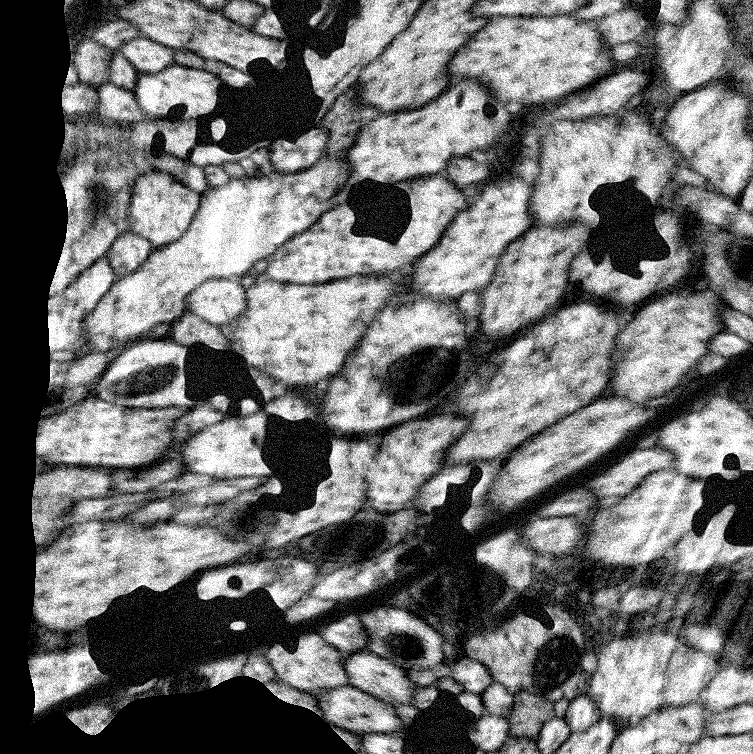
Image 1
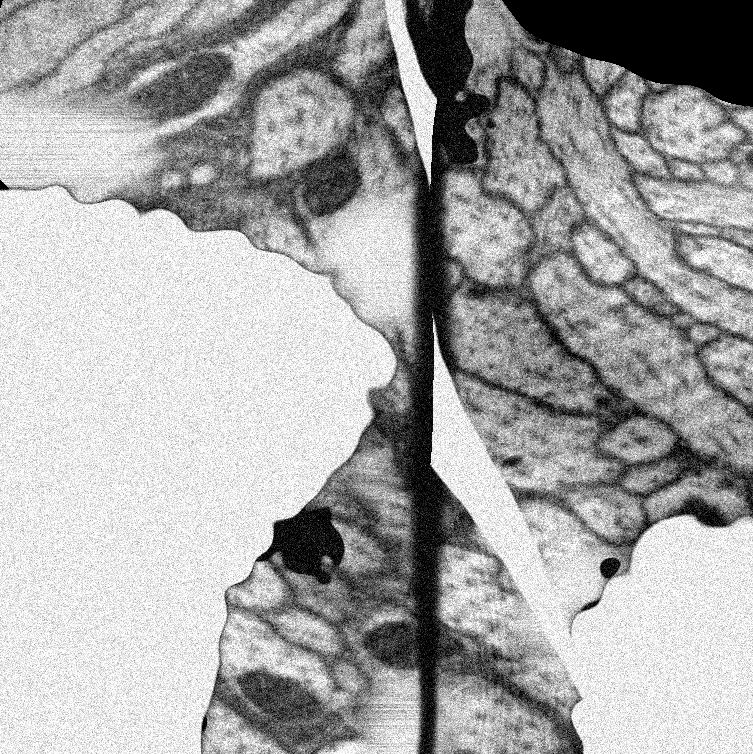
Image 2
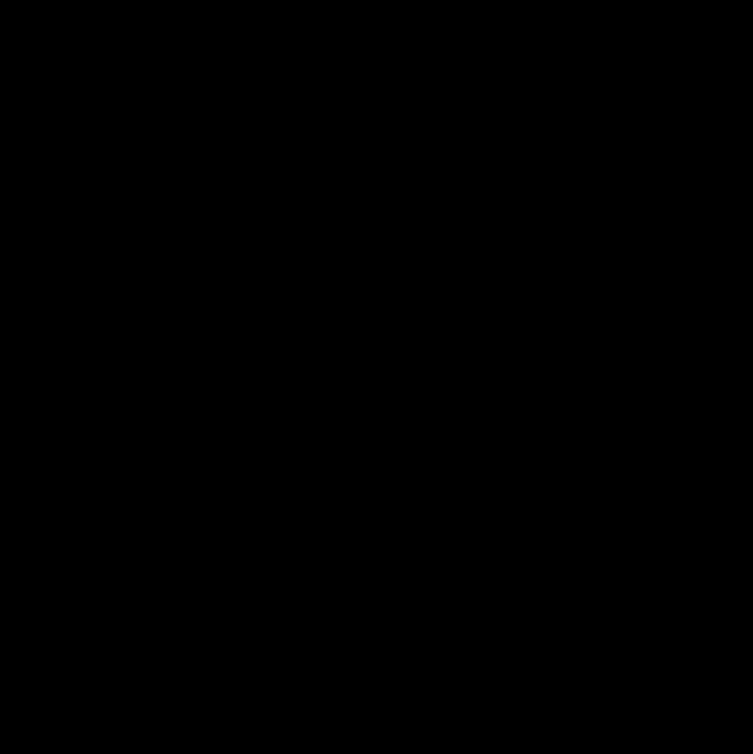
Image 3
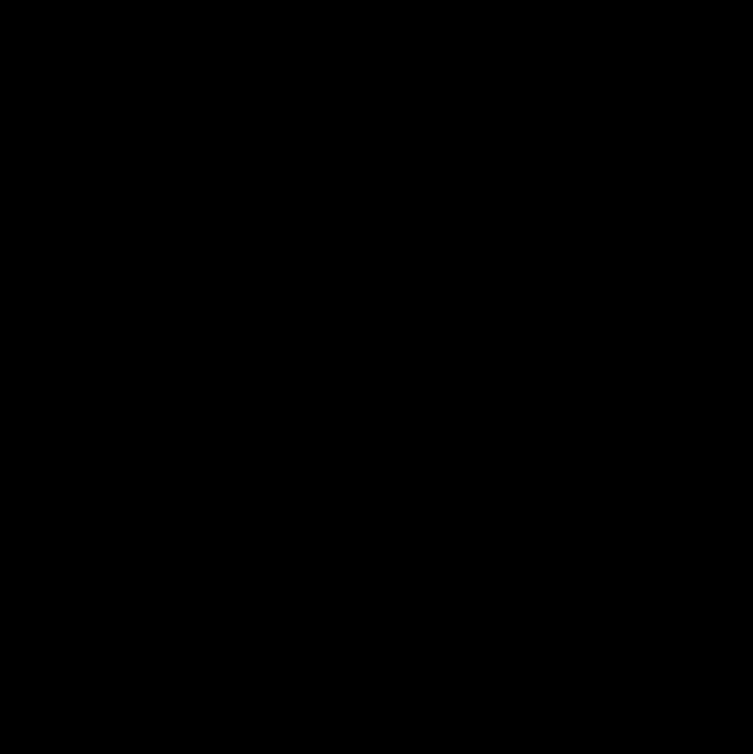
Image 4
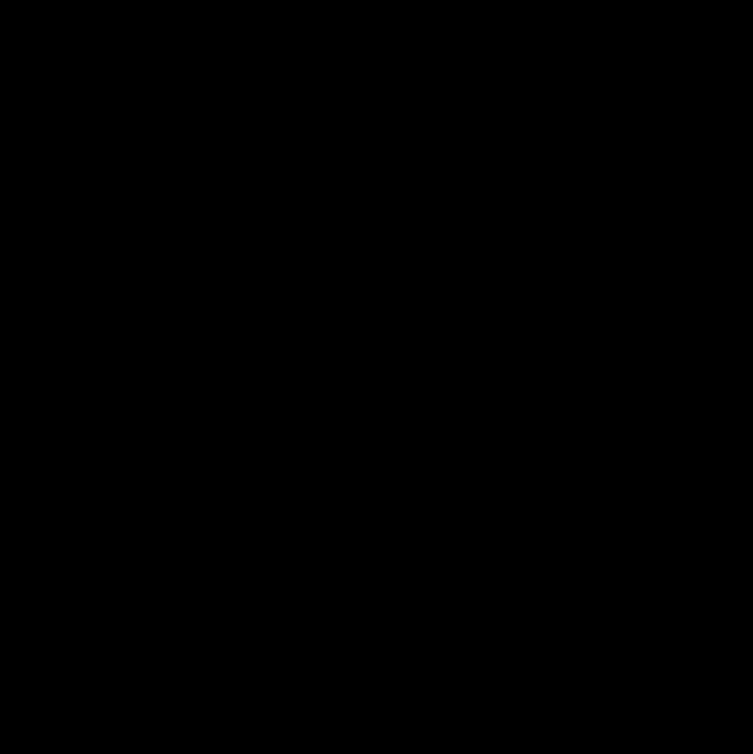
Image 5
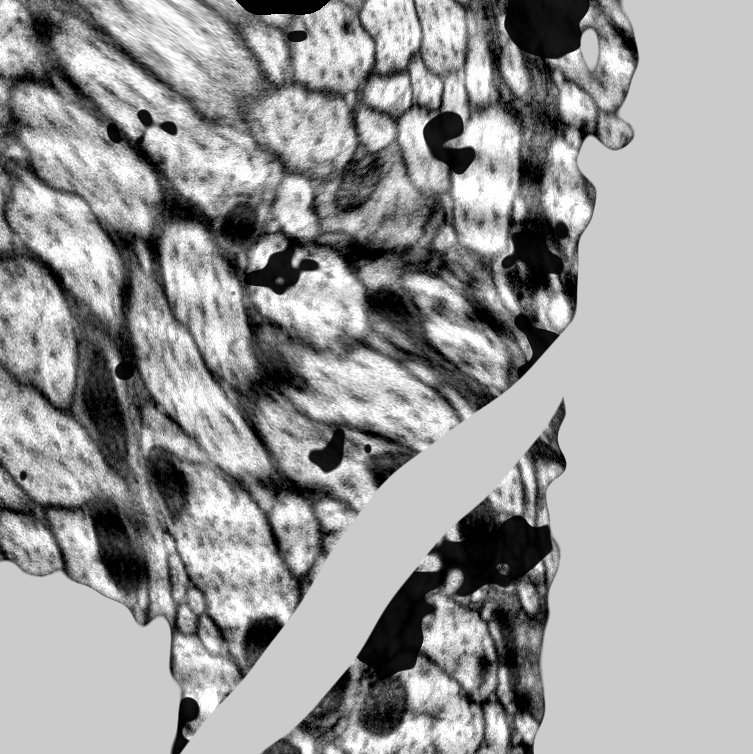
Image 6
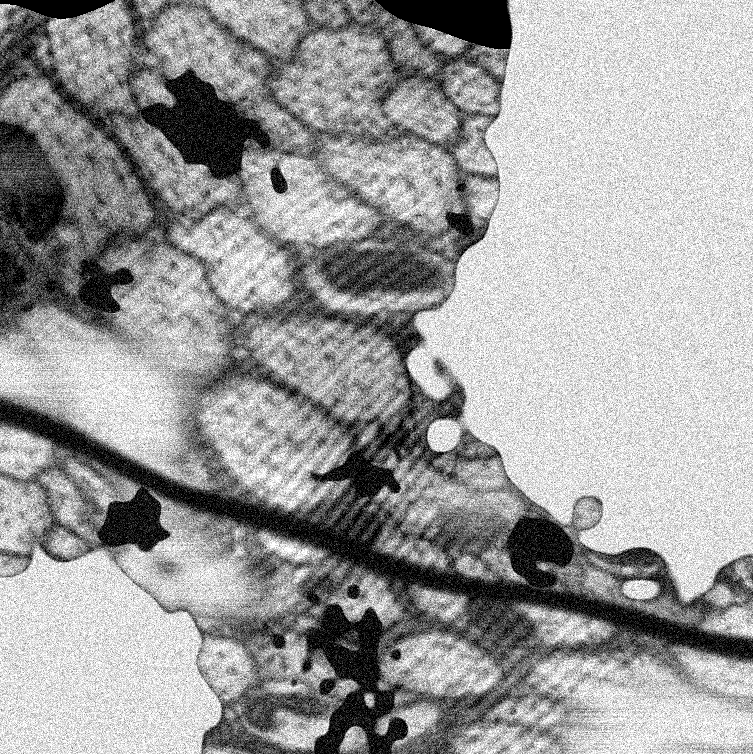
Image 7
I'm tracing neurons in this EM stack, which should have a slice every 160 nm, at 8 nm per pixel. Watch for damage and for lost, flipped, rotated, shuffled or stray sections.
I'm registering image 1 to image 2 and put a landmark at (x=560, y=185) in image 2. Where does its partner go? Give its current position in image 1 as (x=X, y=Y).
(x=378, y=64)

